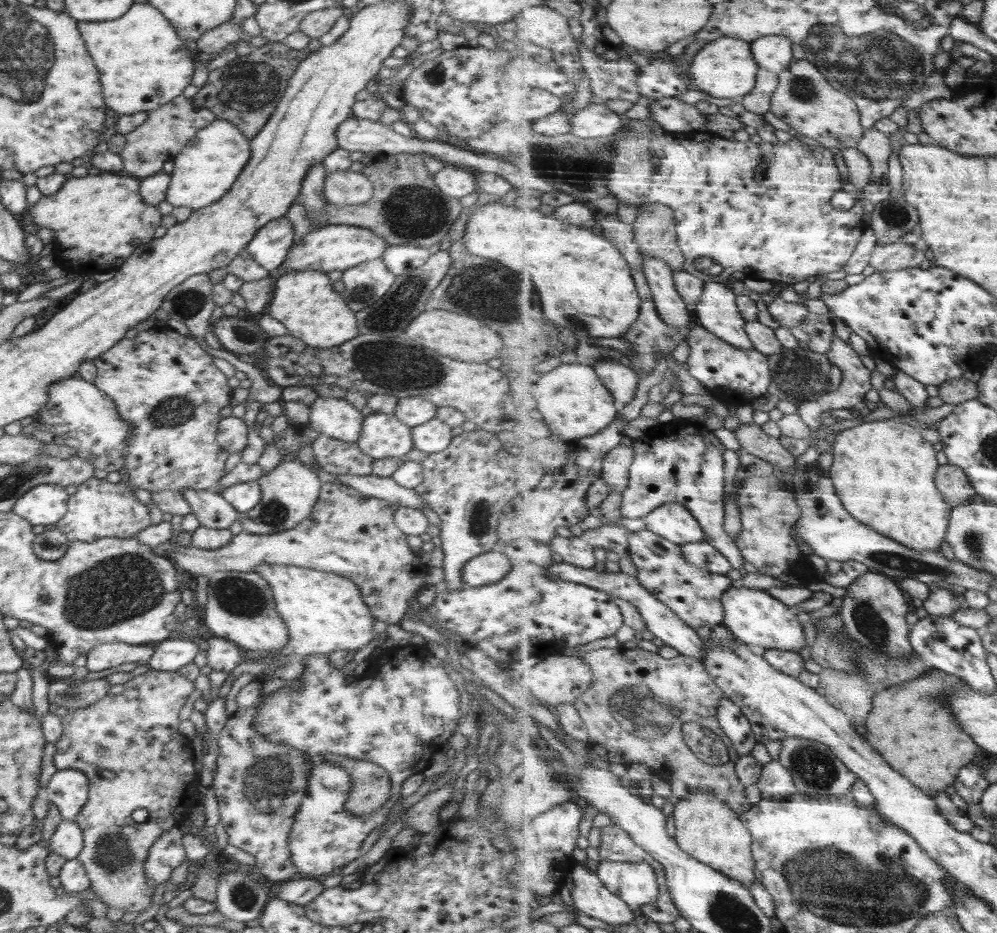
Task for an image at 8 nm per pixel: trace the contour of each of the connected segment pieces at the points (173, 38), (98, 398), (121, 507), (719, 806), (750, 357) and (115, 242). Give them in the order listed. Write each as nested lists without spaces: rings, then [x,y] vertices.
[[[135,3],[116,20],[78,22],[78,30],[98,69],[98,80],[104,84],[107,108],[114,112],[122,115],[154,110],[180,96],[192,82],[193,52],[155,6]]]
[[[75,375],[54,381],[48,387],[48,400],[40,408],[35,420],[40,422],[37,440],[74,448],[75,455],[88,460],[95,470],[117,472],[124,466],[124,447],[130,440],[133,427],[121,420],[114,401],[96,386]]]
[[[98,478],[87,479],[77,486],[76,493],[69,496],[67,512],[56,523],[56,529],[66,535],[69,541],[92,541],[100,537],[136,538],[136,533],[152,524],[146,505],[140,504],[128,486],[120,482],[110,484]]]
[[[710,789],[690,791],[688,796],[675,805],[673,816],[676,825],[675,838],[684,851],[712,868],[742,881],[748,888],[758,882],[757,860],[753,854],[753,833],[725,800],[710,793]]]
[[[698,324],[687,340],[691,350],[686,366],[693,377],[728,407],[752,405],[756,399],[764,397],[773,383],[769,356],[758,350],[741,350],[703,327]]]
[[[102,172],[98,175],[86,175],[84,177],[72,177],[62,184],[62,188],[58,190],[54,195],[43,196],[43,198],[32,208],[26,210],[24,214],[24,222],[27,228],[40,229],[42,227],[48,227],[55,233],[54,242],[57,247],[55,248],[56,264],[58,267],[66,270],[67,272],[76,272],[77,274],[93,275],[95,273],[106,273],[107,271],[116,271],[122,264],[125,264],[129,257],[134,253],[134,249],[138,246],[143,246],[154,239],[154,233],[156,229],[161,226],[163,215],[160,213],[158,206],[144,203],[144,200],[140,197],[140,179],[137,177],[131,177],[128,174],[106,173]]]

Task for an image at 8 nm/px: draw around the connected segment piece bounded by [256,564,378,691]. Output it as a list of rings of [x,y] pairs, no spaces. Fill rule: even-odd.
[[[262,564],[258,566],[256,573],[262,575],[266,583],[270,583],[276,611],[284,619],[290,633],[290,642],[286,642],[281,656],[288,656],[294,664],[300,662],[296,668],[294,664],[286,664],[286,668],[276,674],[276,678],[290,681],[297,679],[299,682],[292,682],[294,691],[300,688],[300,678],[305,672],[302,662],[306,662],[309,656],[328,657],[336,650],[358,652],[377,638],[374,615],[364,603],[360,587],[351,580],[331,572],[278,564]]]

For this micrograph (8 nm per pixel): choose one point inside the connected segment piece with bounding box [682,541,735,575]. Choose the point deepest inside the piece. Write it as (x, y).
(704, 554)

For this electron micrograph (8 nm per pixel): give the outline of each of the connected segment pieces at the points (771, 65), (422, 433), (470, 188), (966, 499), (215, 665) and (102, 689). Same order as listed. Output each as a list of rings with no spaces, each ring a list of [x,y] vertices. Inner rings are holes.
[[[768,35],[753,43],[754,56],[758,63],[780,74],[794,62],[794,41],[784,35]]]
[[[438,418],[428,420],[424,424],[418,424],[411,428],[414,449],[421,452],[421,455],[428,453],[442,452],[450,446],[452,440],[452,428],[444,424]]]
[[[445,166],[433,174],[434,184],[445,196],[461,199],[477,191],[476,174],[473,171],[452,166]]]
[[[944,461],[937,472],[937,484],[951,505],[968,505],[978,494],[965,468]]]
[[[215,635],[206,636],[209,648],[206,650],[207,665],[216,671],[230,673],[244,660],[243,650],[237,644]]]
[[[104,679],[63,682],[51,681],[49,703],[69,710],[85,708],[110,694],[111,685]]]

